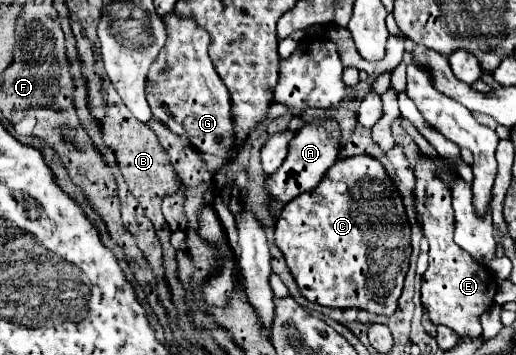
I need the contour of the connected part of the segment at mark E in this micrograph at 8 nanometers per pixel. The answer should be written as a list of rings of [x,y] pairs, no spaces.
[[[420,156],[420,164],[414,170],[418,200],[416,210],[422,212],[422,230],[430,242],[430,266],[422,276],[422,306],[428,310],[428,318],[434,326],[448,326],[458,336],[478,336],[482,334],[480,314],[494,304],[496,282],[490,272],[486,272],[468,252],[464,252],[452,240],[454,234],[454,210],[450,188],[438,178],[432,160]]]

